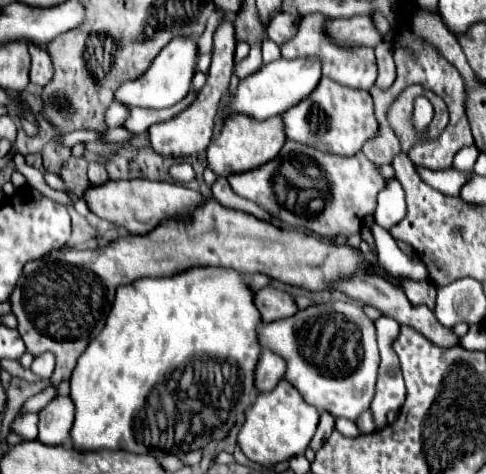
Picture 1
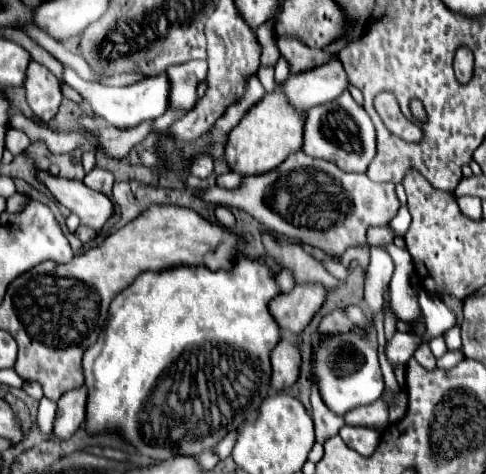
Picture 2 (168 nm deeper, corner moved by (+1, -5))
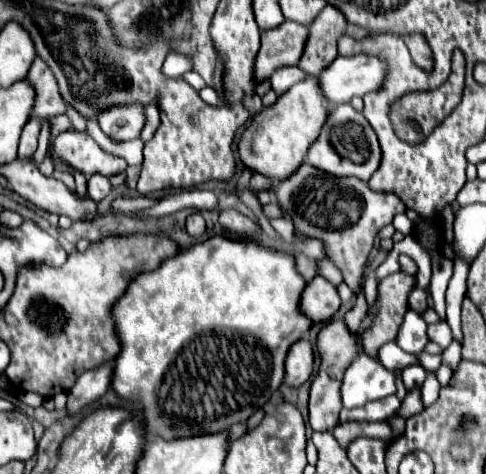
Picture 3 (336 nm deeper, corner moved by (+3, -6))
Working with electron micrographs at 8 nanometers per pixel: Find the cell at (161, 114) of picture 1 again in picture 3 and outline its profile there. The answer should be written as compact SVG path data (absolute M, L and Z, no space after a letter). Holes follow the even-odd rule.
M69 129L59 133L53 139L51 157L61 157L73 167L77 167L87 177L93 173L101 173L107 177L119 175L125 171L127 165L123 165L123 159L101 149L95 139L91 139L87 133Z

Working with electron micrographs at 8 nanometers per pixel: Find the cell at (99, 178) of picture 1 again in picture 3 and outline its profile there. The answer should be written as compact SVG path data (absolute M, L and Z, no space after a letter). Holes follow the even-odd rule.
M91 175L87 179L87 195L95 201L103 201L111 191L111 181L105 175Z

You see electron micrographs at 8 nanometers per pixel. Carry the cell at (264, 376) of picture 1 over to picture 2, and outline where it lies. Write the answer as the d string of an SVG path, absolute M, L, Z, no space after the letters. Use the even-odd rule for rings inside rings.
M281 340L277 348L271 352L271 366L273 366L271 388L275 392L281 392L283 388L293 386L299 378L299 368L301 368L299 346Z

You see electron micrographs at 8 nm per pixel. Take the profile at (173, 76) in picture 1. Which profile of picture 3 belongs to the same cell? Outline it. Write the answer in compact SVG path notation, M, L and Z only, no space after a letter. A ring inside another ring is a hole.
M141 103L113 105L97 115L103 133L117 141L137 139L145 125L145 107Z

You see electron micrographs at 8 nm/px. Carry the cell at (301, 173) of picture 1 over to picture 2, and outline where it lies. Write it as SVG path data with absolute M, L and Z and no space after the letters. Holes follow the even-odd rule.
M303 152L289 154L279 168L267 174L243 178L239 190L213 186L195 192L195 196L209 204L245 210L269 230L287 238L297 238L327 254L343 254L347 248L367 244L367 228L387 226L399 210L399 198L393 192L391 182L371 182L367 174L343 172L333 162L327 164L325 160L311 158Z

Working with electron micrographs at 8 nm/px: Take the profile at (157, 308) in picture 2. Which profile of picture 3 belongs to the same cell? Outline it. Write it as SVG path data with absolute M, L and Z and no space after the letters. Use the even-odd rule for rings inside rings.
M217 235L179 251L155 271L139 273L111 309L121 345L113 365L111 389L117 397L141 407L147 433L165 439L221 433L233 423L247 421L283 383L287 349L311 325L297 311L303 287L305 281L295 271L293 255L271 251L257 241L233 241Z

